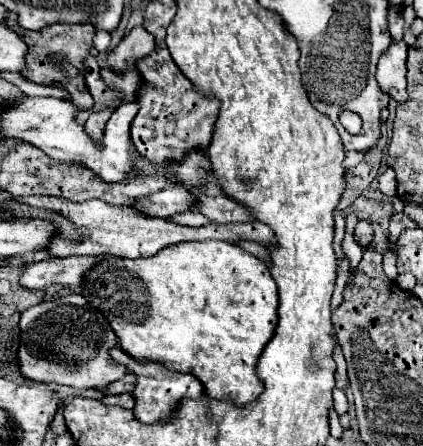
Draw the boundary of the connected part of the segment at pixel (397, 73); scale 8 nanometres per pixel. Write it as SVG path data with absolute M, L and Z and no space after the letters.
M394 41L382 53L376 69L378 85L396 101L406 101L406 51L404 41Z

